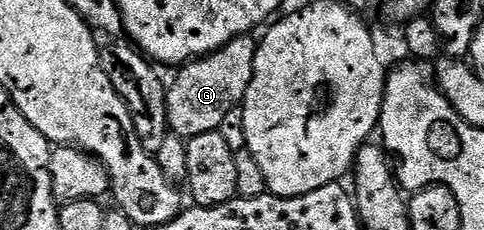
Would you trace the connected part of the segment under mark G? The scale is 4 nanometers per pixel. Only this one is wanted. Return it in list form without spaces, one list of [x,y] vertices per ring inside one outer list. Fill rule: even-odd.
[[[246,35],[231,39],[217,53],[208,53],[176,70],[177,78],[168,82],[165,90],[167,123],[172,136],[188,139],[195,135],[218,132],[227,111],[238,108],[247,95],[247,87],[255,71],[255,55],[259,41]]]

